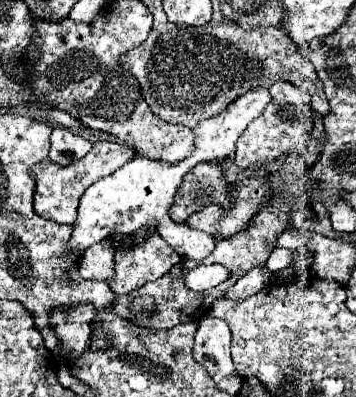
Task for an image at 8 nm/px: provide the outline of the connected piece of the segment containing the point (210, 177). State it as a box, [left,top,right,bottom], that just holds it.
[170,163,232,223]

